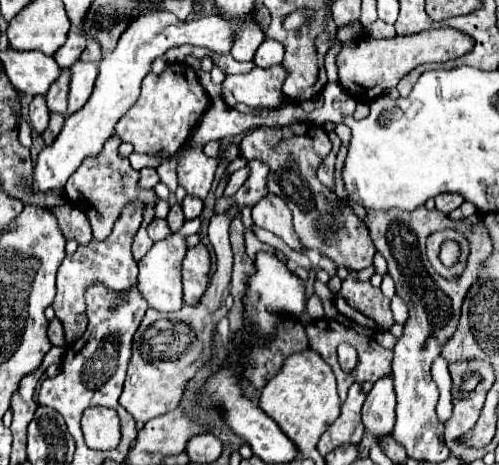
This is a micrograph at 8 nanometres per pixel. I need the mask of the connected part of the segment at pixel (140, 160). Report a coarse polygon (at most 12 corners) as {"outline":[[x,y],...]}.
{"outline":[[131,154],[129,162],[135,170],[143,166],[157,168],[163,158],[147,154]]}

